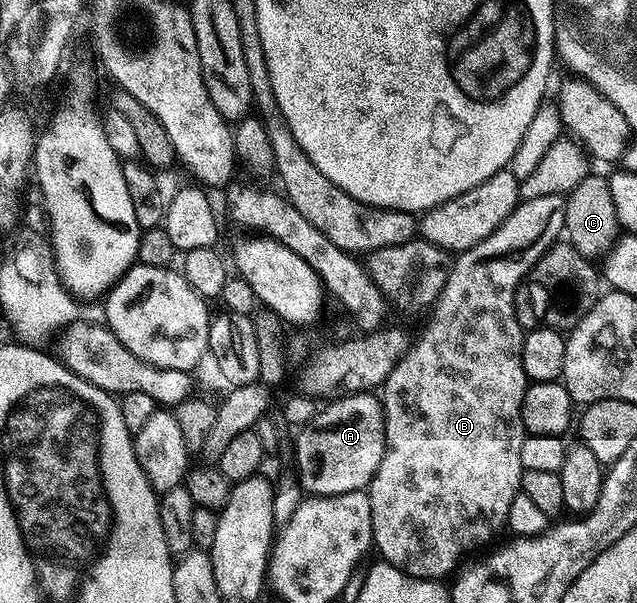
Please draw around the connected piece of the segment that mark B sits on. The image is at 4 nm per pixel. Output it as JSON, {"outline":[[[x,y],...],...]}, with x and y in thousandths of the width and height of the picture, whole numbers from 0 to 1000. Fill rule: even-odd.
{"outline":[[[885,325],[818,332],[801,355],[801,362],[794,362],[794,368],[788,368],[788,375],[782,375],[782,381],[776,381],[769,395],[750,401],[750,408],[738,415],[721,420],[708,433],[700,474],[694,474],[691,493],[670,519],[672,532],[667,534],[659,559],[639,572],[639,582],[603,630],[600,668],[606,746],[600,753],[600,773],[593,773],[590,791],[578,801],[575,811],[584,847],[584,899],[589,914],[597,914],[595,927],[601,934],[617,935],[641,955],[655,955],[664,962],[691,962],[702,949],[710,952],[717,947],[733,915],[769,900],[785,881],[793,881],[801,852],[801,833],[807,833],[807,826],[818,816],[816,794],[823,784],[819,733],[826,721],[819,700],[819,660],[832,635],[829,622],[819,614],[819,567],[824,546],[816,542],[810,526],[810,478],[823,466],[823,456],[851,428],[851,421],[881,396],[885,381],[885,335]]]}

